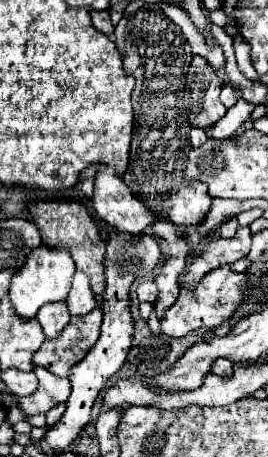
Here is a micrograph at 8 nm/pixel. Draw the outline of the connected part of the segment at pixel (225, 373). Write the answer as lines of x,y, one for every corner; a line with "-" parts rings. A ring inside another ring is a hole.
218,358
212,366
212,373
221,376
221,378
230,377
233,373
233,366
231,361
226,358

